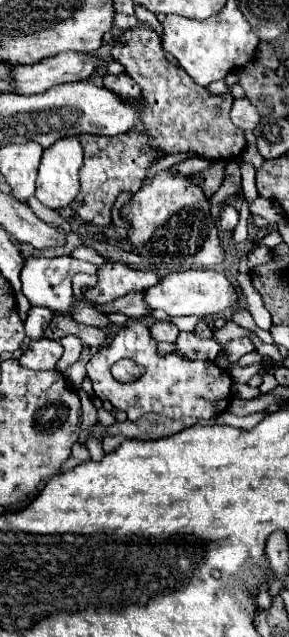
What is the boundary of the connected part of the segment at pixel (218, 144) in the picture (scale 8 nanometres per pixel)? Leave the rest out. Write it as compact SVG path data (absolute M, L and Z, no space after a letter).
M134 28L134 30L126 30L116 42L114 42L114 46L112 46L112 58L116 60L116 62L120 62L122 66L124 66L124 72L130 76L130 78L134 78L136 80L136 84L142 88L142 100L146 102L144 104L144 110L138 114L140 116L140 120L142 120L142 124L144 124L144 134L148 136L148 144L154 148L154 150L164 150L166 154L180 154L180 152L192 152L192 154L198 154L200 158L206 158L206 160L234 160L234 158L238 158L238 154L244 150L244 146L246 146L246 138L244 138L244 132L242 130L238 130L232 122L230 122L230 116L228 116L228 104L230 102L226 102L226 98L224 96L214 96L214 94L210 94L208 92L208 88L204 88L204 86L198 86L196 82L190 82L190 78L186 78L186 74L182 74L182 68L178 68L178 66L174 66L174 64L170 64L166 58L164 58L164 54L162 54L162 44L160 44L160 38L158 38L158 34L152 30L152 28Z

